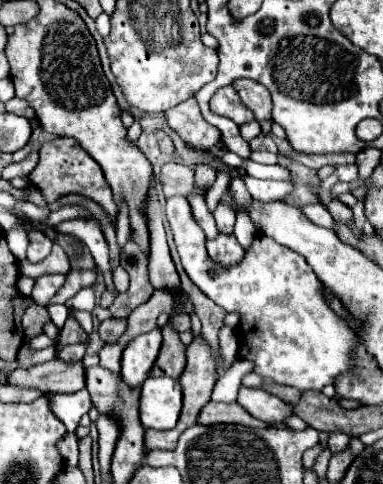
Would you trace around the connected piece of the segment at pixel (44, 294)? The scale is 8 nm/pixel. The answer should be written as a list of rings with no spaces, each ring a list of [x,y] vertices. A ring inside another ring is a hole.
[[[49,274],[49,276],[39,276],[35,280],[35,286],[33,286],[33,300],[37,300],[39,304],[47,304],[49,298],[63,286],[65,282],[65,276],[63,274]]]

